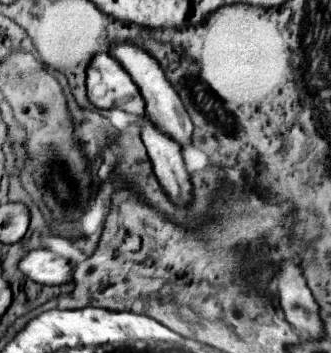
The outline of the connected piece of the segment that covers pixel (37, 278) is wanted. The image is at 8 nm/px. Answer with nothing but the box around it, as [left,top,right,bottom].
[19,250,71,284]

